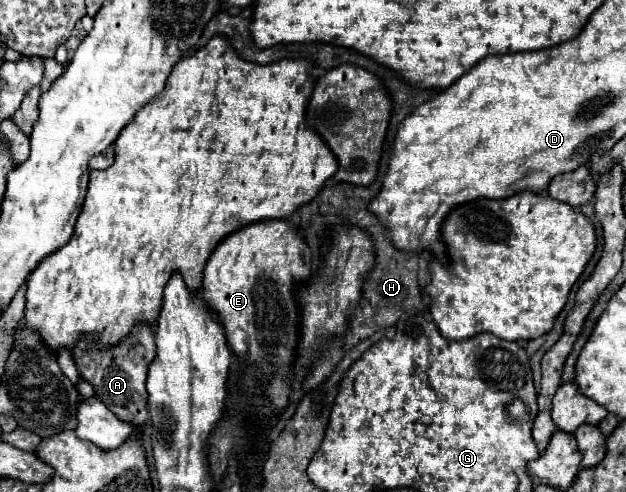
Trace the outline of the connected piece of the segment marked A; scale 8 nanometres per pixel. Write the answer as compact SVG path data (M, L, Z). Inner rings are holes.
M149 326L135 328L135 332L131 334L131 340L119 344L117 348L109 348L109 350L91 348L89 350L87 346L79 346L73 350L73 358L83 380L87 380L95 388L97 398L109 410L113 410L121 420L133 422L139 428L143 428L149 422L145 380L147 380L147 368L155 358L155 338Z

